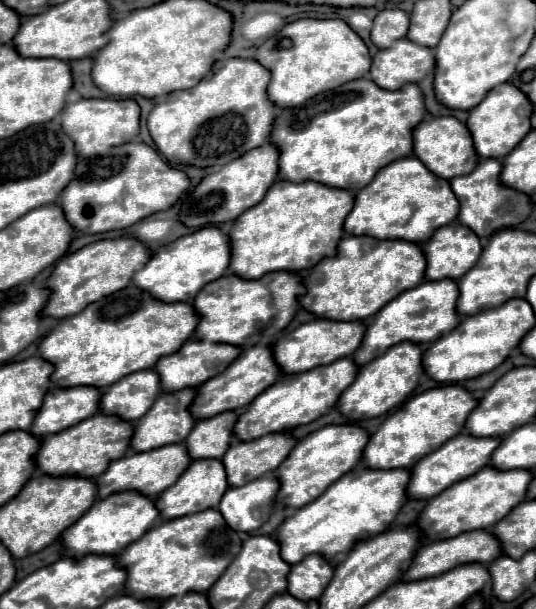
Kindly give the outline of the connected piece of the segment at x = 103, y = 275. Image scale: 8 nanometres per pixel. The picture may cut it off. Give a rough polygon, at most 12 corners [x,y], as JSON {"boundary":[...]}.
{"boundary":[[98,240],[60,258],[40,316],[68,318],[126,288],[150,252]]}

